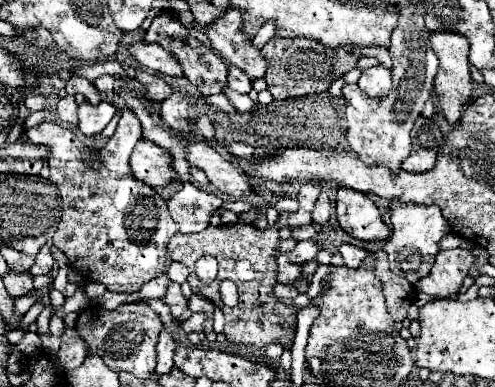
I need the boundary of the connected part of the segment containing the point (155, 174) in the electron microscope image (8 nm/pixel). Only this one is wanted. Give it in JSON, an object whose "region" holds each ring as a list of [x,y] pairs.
{"region":[[[145,138],[135,144],[129,166],[133,176],[149,186],[165,186],[175,180],[175,172],[171,170],[171,154]]]}

